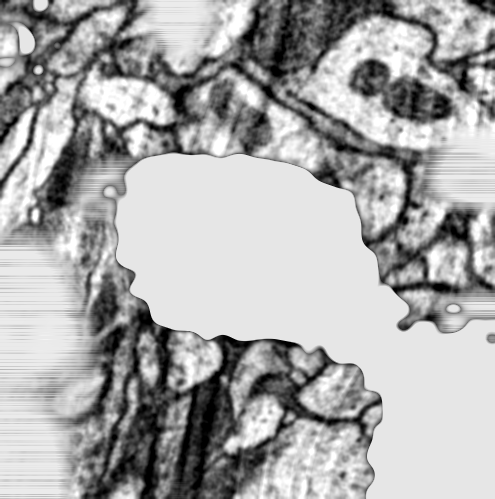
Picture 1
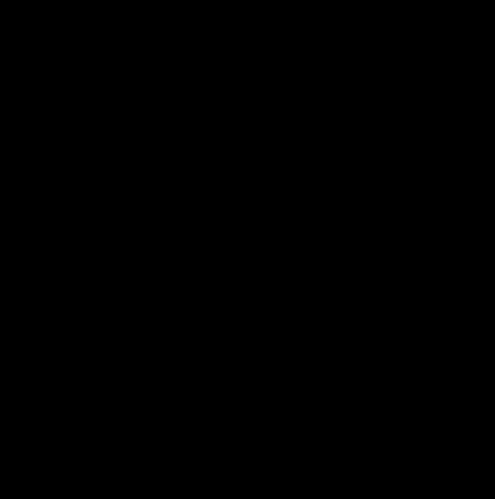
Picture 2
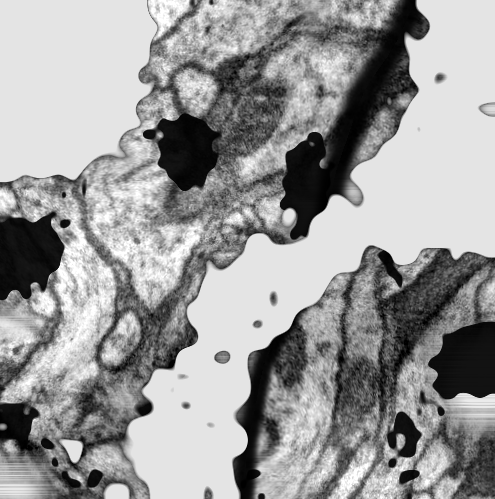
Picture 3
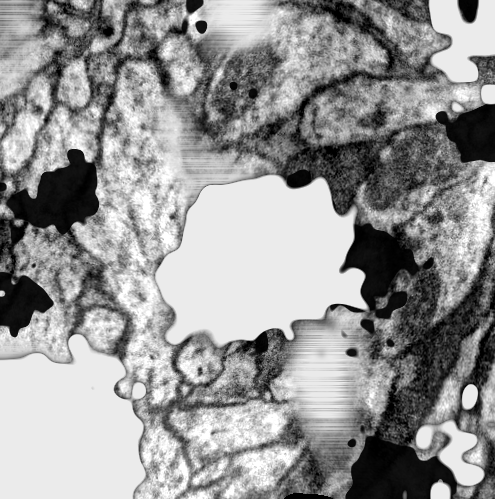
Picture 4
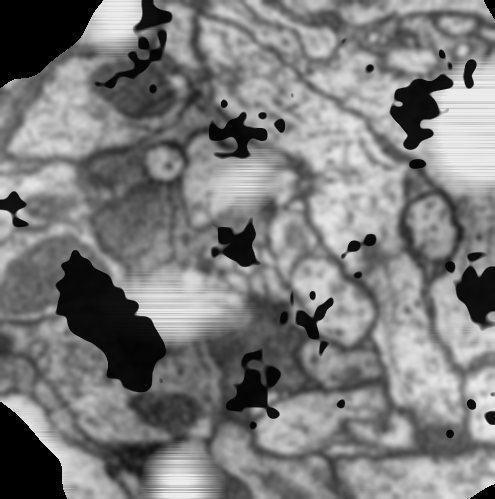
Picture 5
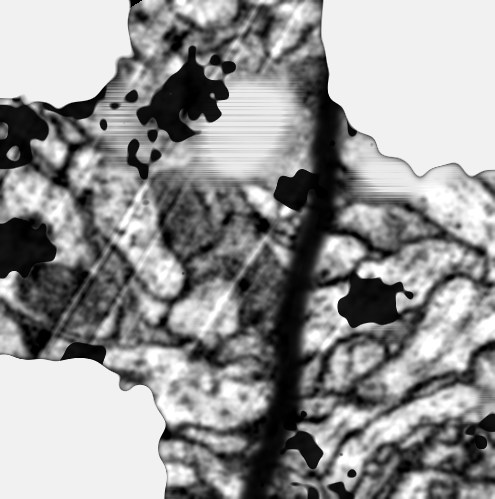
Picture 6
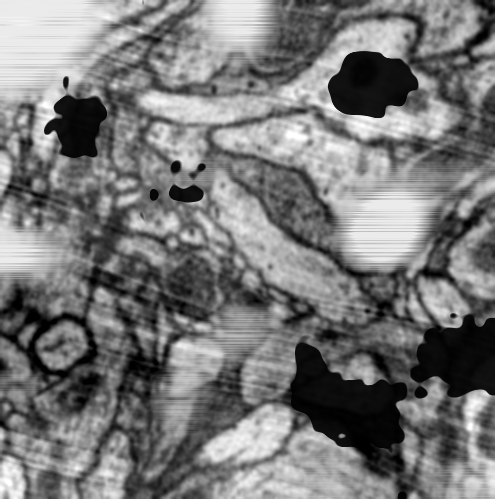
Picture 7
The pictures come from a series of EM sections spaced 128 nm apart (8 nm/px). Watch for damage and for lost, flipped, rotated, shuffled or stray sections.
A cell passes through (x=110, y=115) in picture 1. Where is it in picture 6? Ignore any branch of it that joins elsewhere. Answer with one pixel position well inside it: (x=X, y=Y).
(x=155, y=310)

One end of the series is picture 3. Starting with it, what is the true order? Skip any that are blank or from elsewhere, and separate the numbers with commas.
3, 4, 5, 6, 7, 1

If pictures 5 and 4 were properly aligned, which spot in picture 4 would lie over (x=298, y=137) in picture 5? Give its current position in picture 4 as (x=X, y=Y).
(x=152, y=194)

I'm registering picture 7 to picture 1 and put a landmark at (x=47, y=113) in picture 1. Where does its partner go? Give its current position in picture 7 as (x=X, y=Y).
(x=41, y=112)

